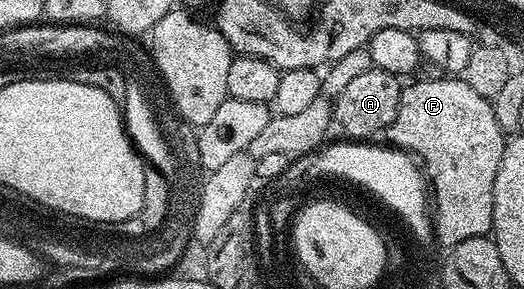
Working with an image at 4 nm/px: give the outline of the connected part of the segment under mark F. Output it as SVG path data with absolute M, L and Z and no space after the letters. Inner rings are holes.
M441 79L445 80L421 80L410 88L409 85L402 87L399 114L395 114L395 122L391 122L383 136L390 140L388 143L394 149L412 154L423 165L424 175L431 185L432 203L437 203L436 243L442 249L450 250L469 238L490 235L493 226L495 174L499 174L499 162L503 158L507 136L501 131L499 122L495 122L495 110L490 101L475 94L475 90L471 90L464 79Z

